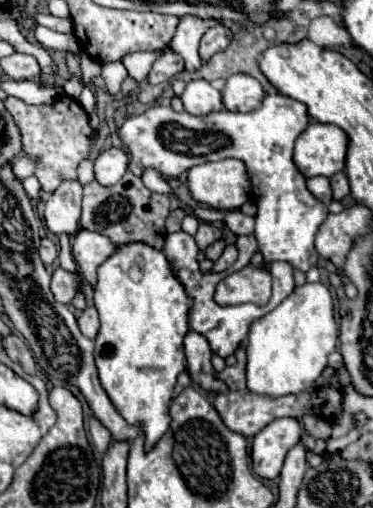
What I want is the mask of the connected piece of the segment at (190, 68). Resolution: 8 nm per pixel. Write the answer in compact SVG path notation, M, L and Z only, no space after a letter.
M182 17L180 19L180 25L176 29L174 39L170 41L170 47L182 55L188 73L194 73L202 67L202 61L198 55L200 37L204 35L206 29L210 29L212 25L218 25L218 23L220 21L200 21L198 17Z

